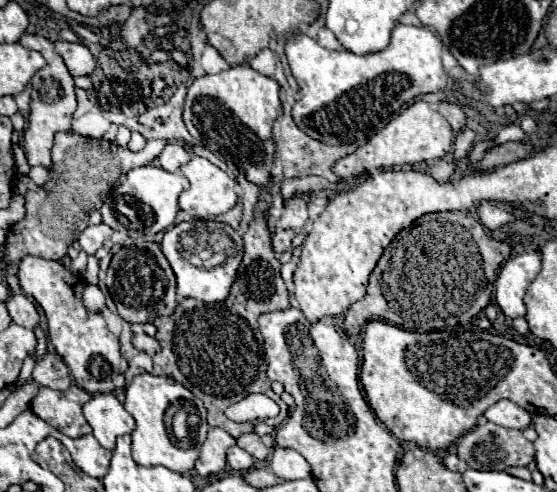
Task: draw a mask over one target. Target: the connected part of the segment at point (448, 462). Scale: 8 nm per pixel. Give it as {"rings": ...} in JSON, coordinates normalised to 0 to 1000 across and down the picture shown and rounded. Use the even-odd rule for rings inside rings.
{"rings":[[[804,921],[794,929],[794,945],[808,957],[822,957],[822,961],[833,961],[840,953],[840,945],[833,945],[833,937],[826,937],[815,921]]]}

